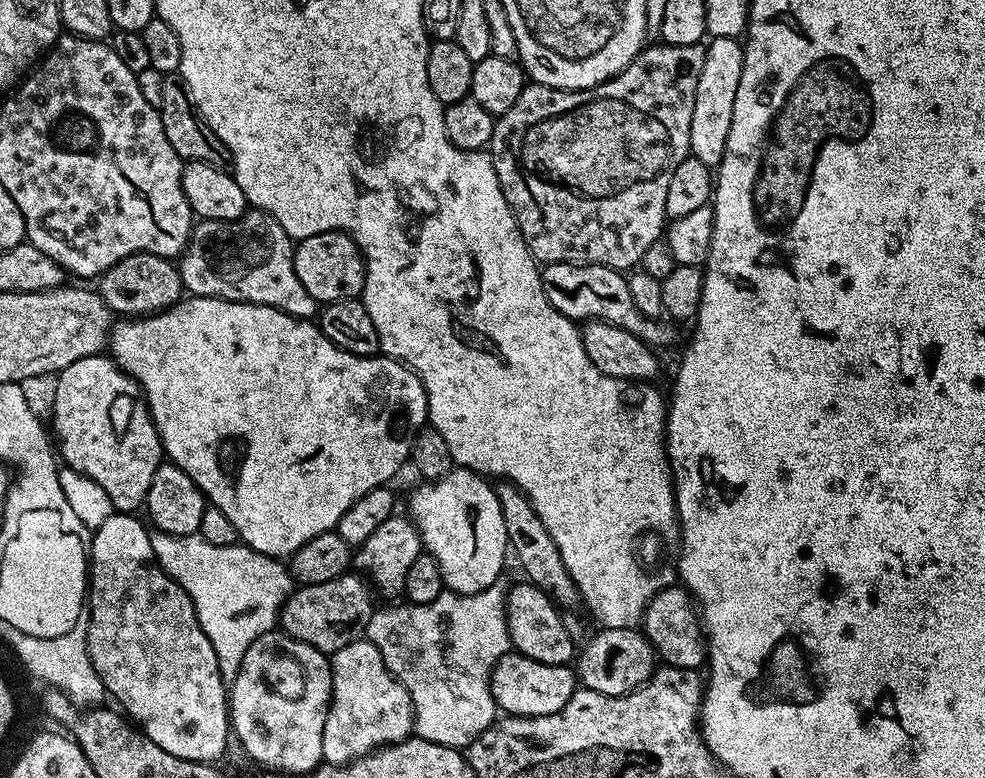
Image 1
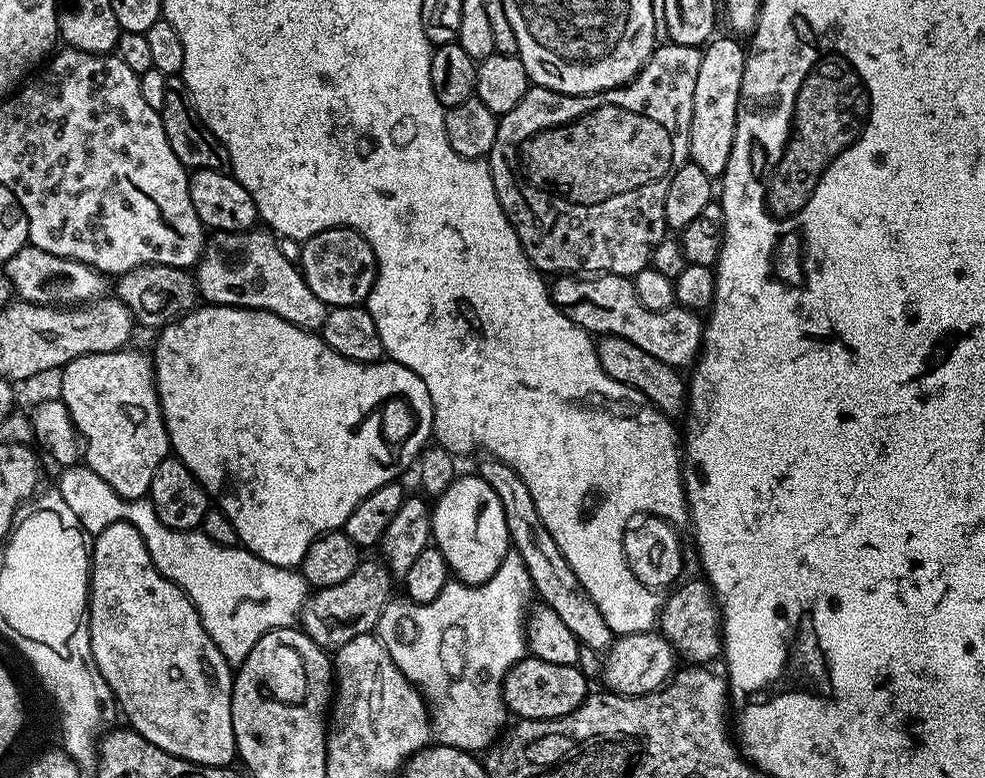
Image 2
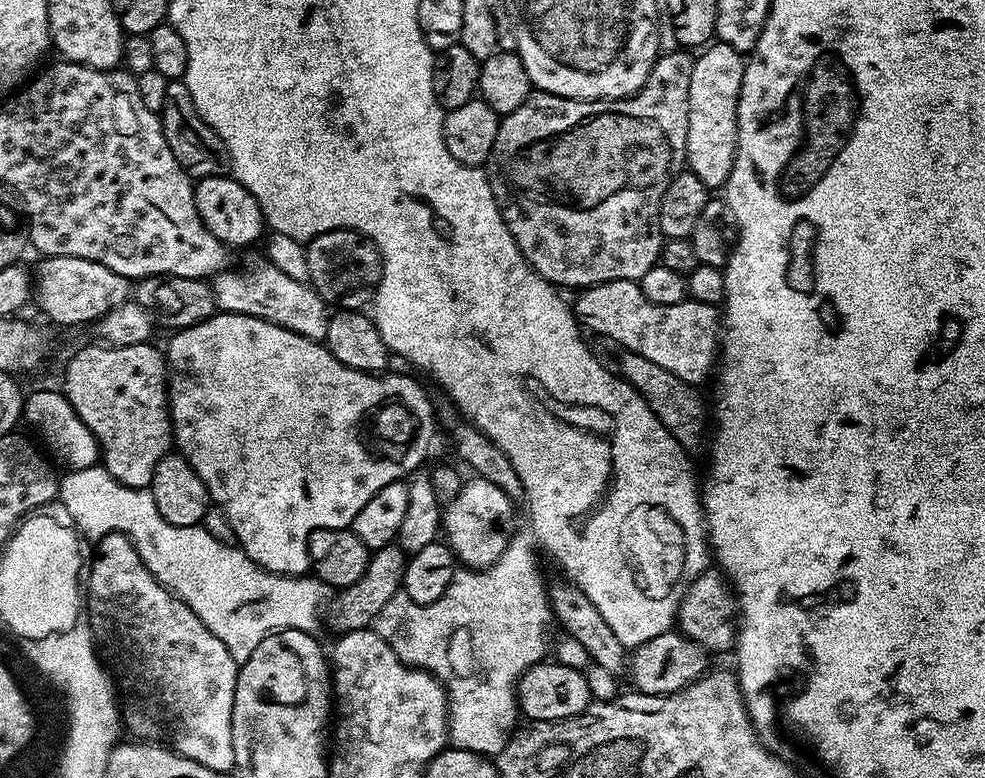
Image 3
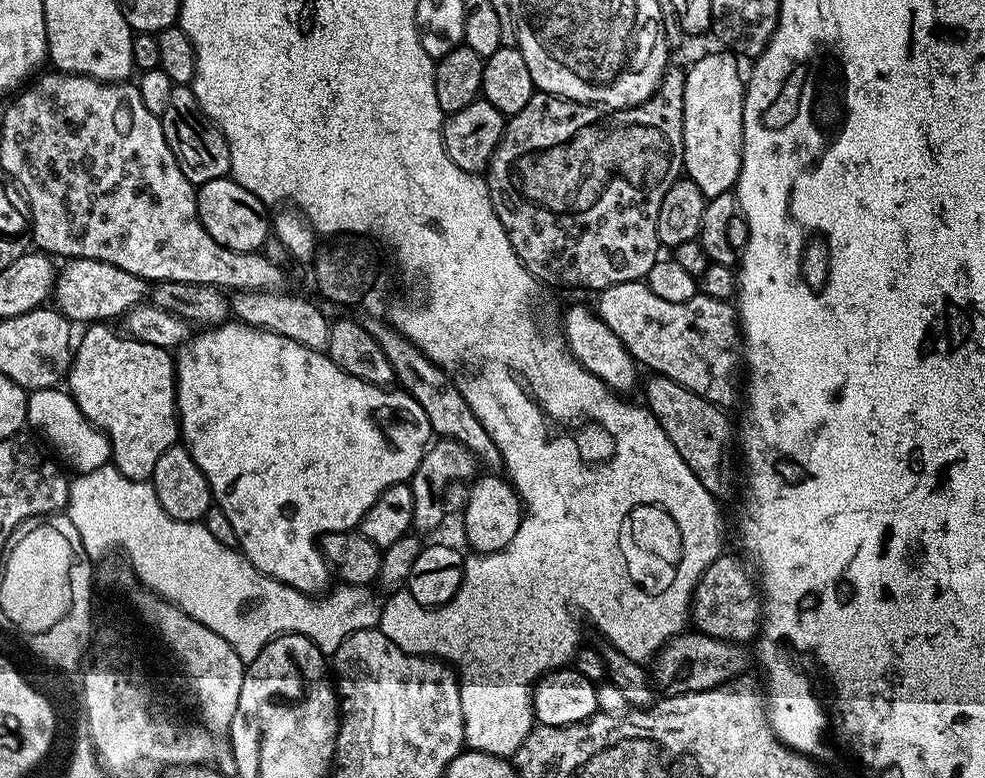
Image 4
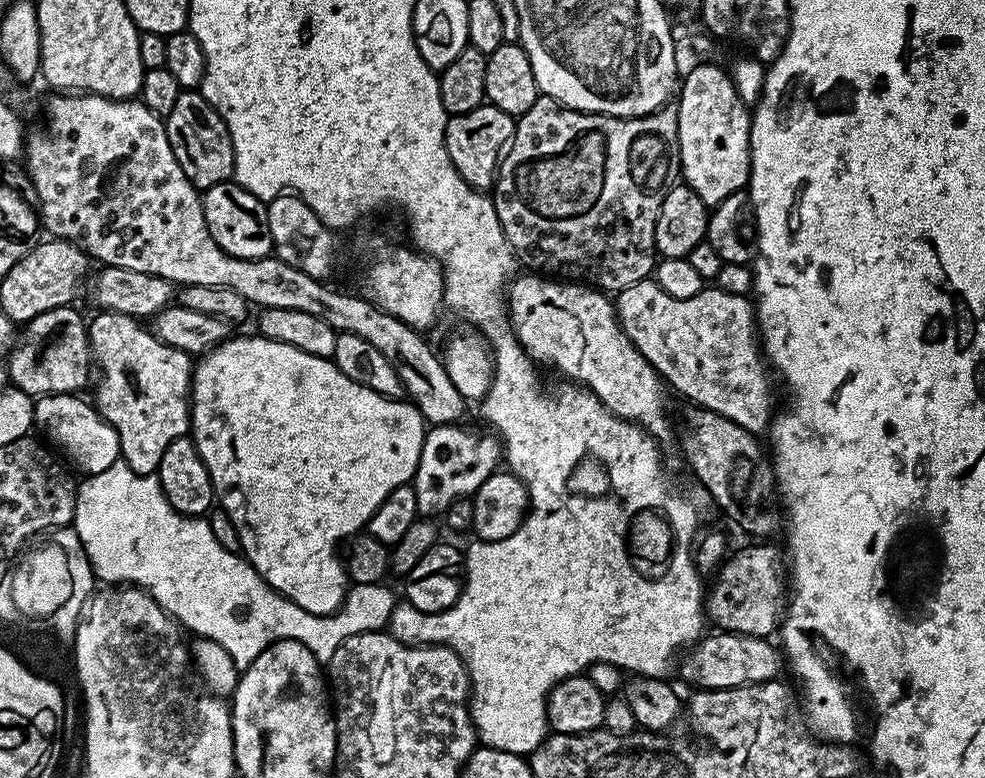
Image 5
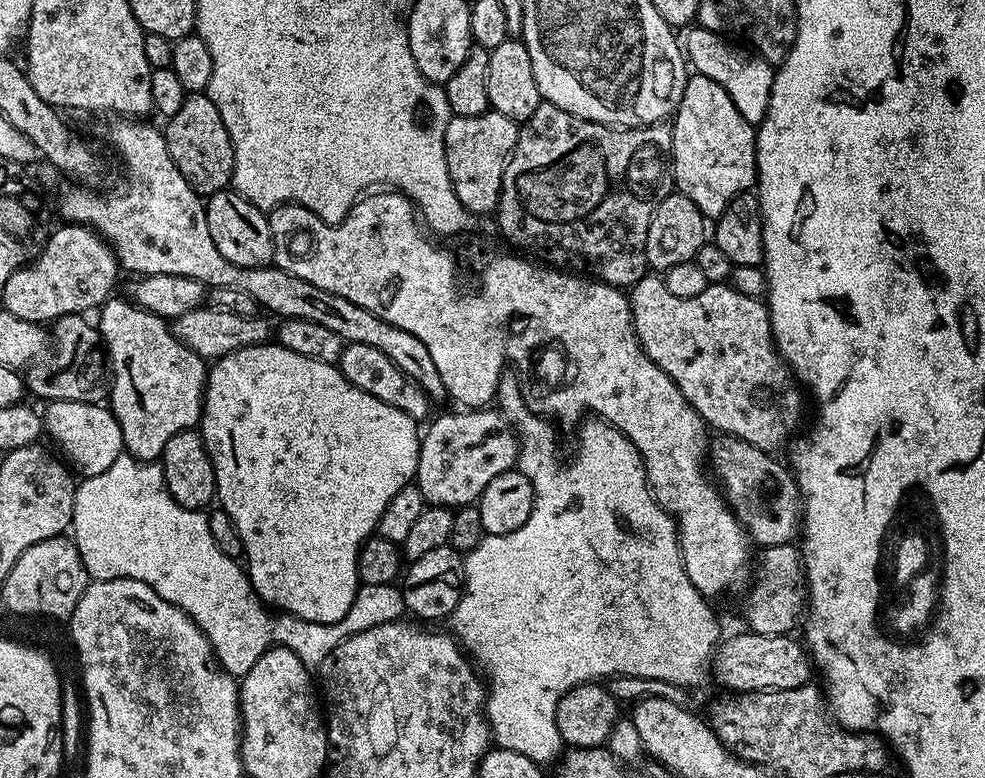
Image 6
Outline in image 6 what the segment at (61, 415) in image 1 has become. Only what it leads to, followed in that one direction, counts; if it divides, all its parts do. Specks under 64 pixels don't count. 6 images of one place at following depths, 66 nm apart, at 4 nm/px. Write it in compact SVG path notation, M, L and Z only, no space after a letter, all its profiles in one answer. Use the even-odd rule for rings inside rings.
M112 298L107 301L99 309L98 315L100 315L100 324L98 323L98 332L102 337L103 347L106 349L106 360L112 363L112 376L110 372L110 384L112 380L112 404L110 403L110 412L114 417L114 424L120 427L120 432L124 435L124 444L126 447L127 455L133 456L135 460L143 460L145 462L152 462L157 459L163 453L166 442L170 442L170 438L174 438L178 433L185 430L192 430L199 425L202 415L202 405L204 402L204 390L206 387L206 361L203 356L194 354L184 344L179 344L172 336L171 327L166 323L163 316L155 316L152 312L147 312L145 308L140 308L136 304L132 303L127 298L121 298L116 300Z

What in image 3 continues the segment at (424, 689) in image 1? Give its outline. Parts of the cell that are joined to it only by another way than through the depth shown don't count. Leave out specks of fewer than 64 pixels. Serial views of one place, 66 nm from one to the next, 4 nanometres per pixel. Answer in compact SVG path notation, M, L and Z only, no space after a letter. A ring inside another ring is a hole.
M512 542L509 543L508 549L489 568L477 570L463 566L457 567L450 586L446 586L446 594L442 594L442 598L438 598L438 602L416 604L414 598L410 598L404 591L396 592L394 598L390 598L390 602L386 602L386 606L382 606L382 610L376 616L374 630L388 643L390 650L394 650L394 654L398 654L402 663L407 664L409 668L420 668L423 672L429 672L431 676L436 677L444 685L444 691L448 693L448 715L450 717L448 739L451 747L461 748L467 752L476 752L479 756L495 758L506 746L508 737L518 728L518 723L516 724L516 716L518 717L516 683L520 681L526 670L530 670L530 666L541 663L547 657L544 655L548 652L548 620L550 624L548 589L546 580L540 577L540 572L536 569L536 556L532 553L530 545Z

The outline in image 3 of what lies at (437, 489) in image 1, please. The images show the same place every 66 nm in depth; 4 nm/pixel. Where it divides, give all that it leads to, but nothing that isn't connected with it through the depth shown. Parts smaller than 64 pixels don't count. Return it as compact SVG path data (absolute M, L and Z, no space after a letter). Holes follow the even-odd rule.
M479 478L465 479L460 492L442 512L442 532L457 561L465 568L483 570L508 549L514 502L494 482Z

